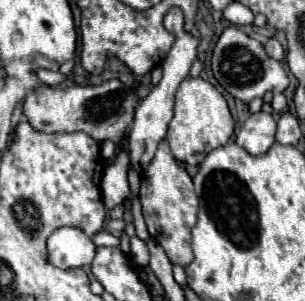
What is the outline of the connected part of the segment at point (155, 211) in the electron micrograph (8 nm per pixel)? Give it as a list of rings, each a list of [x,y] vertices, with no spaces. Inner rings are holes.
[[[166,140],[158,144],[156,156],[146,170],[148,172],[144,172],[141,179],[139,197],[150,236],[166,250],[172,264],[188,266],[192,262],[190,230],[196,224],[196,214],[198,214],[198,198],[194,194],[192,178],[188,176],[184,166],[178,164],[176,158],[170,154]]]

